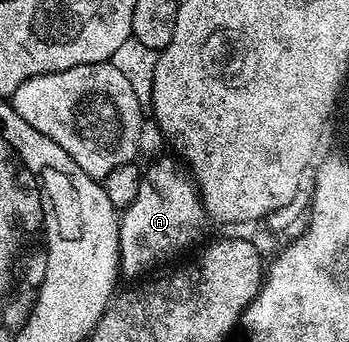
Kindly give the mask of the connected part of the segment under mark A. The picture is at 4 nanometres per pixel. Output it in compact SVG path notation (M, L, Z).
M174 156L171 157L163 157L145 169L137 199L122 210L119 219L119 272L124 278L139 277L154 265L185 252L190 245L198 246L204 240L203 232L209 226L207 209L190 172Z

